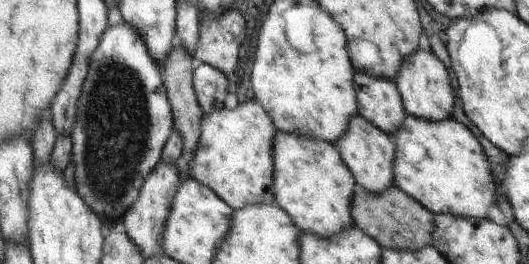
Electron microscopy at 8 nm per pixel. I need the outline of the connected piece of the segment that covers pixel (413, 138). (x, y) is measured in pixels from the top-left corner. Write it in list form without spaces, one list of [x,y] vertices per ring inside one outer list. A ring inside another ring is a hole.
[[[406,114],[399,129],[391,136],[395,143],[394,184],[406,195],[413,197],[431,214],[449,213],[456,217],[488,218],[489,207],[496,203],[493,177],[482,146],[463,123],[452,117],[444,121],[428,121]]]

